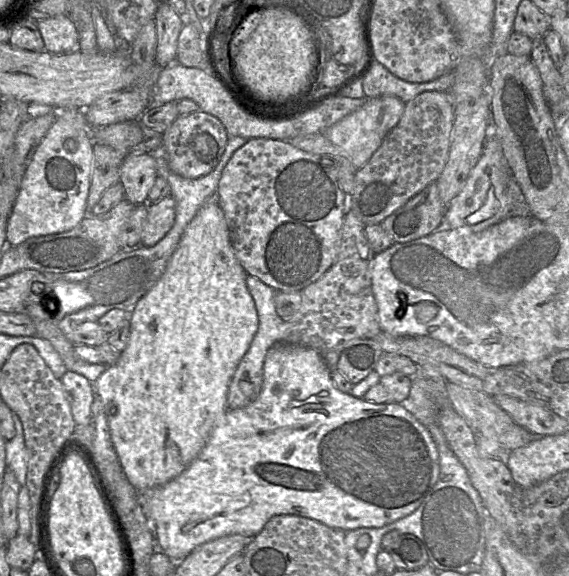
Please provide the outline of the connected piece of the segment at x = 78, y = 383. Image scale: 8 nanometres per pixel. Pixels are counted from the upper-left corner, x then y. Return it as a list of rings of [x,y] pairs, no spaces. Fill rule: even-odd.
[[[67,370],[61,377],[75,423],[87,425],[92,422],[92,403],[95,396],[94,383],[77,372]]]

